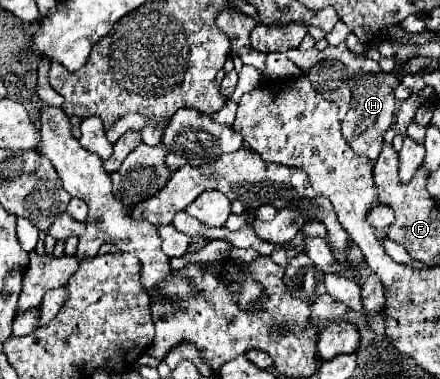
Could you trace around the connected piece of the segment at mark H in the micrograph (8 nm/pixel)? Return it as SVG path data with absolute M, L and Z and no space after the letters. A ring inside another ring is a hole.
M341 42L339 46L333 48L333 54L329 58L341 60L347 68L347 82L351 86L353 98L351 98L351 108L345 116L345 120L341 122L343 128L343 138L347 140L347 144L351 148L357 150L357 154L363 154L369 162L375 162L381 148L383 148L383 134L387 132L387 128L393 124L393 116L395 116L395 88L397 88L397 78L393 74L387 74L381 70L381 66L375 60L369 60L365 56L357 56L353 54L345 42Z

